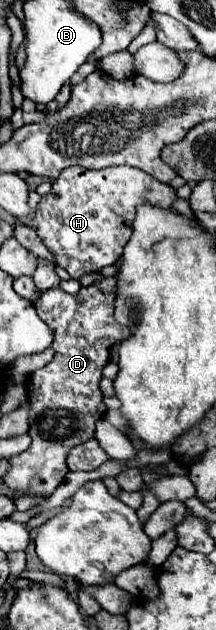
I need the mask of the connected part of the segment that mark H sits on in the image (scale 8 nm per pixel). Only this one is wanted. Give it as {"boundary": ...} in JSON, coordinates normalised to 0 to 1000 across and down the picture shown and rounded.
{"boundary":[[[556,262],[472,271],[315,265],[241,290],[241,303],[185,316],[167,367],[250,405],[259,421],[306,427],[333,443],[370,443],[380,437],[463,430],[565,411],[565,395],[620,367],[611,351],[630,329],[704,325],[787,332],[815,316],[806,297],[741,290],[630,265]]]}

